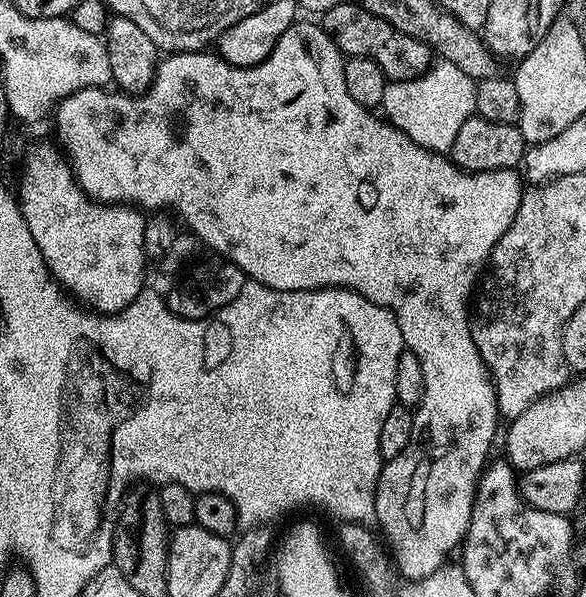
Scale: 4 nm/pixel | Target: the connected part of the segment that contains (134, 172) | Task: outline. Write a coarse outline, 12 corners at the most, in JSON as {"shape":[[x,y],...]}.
{"shape":[[318,22],[54,104],[88,199],[346,287],[423,374],[374,522],[467,537],[501,423],[463,306],[525,190],[345,89]]}

